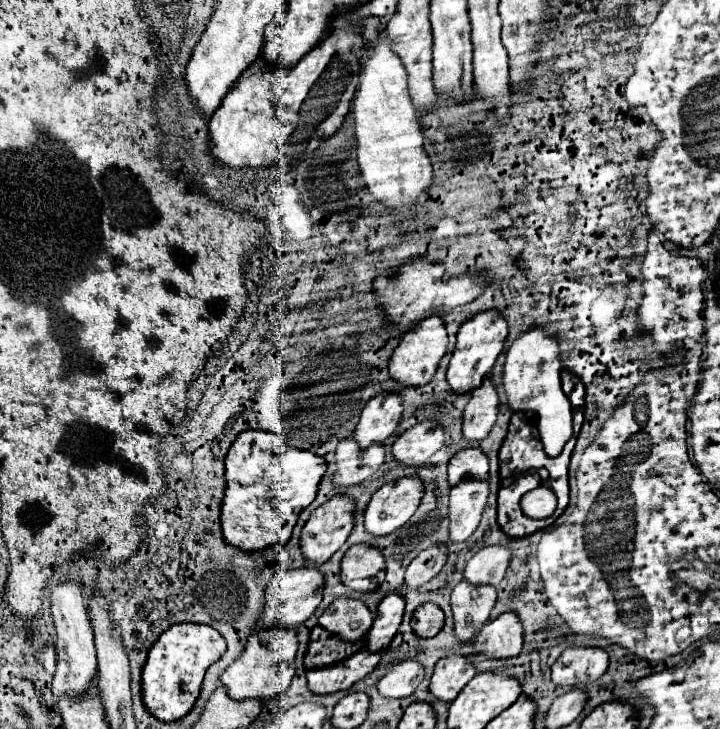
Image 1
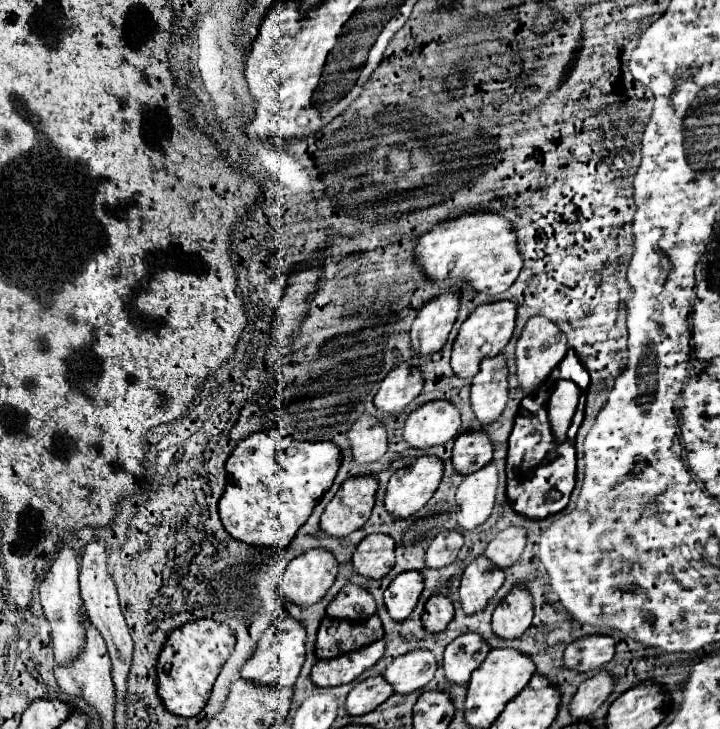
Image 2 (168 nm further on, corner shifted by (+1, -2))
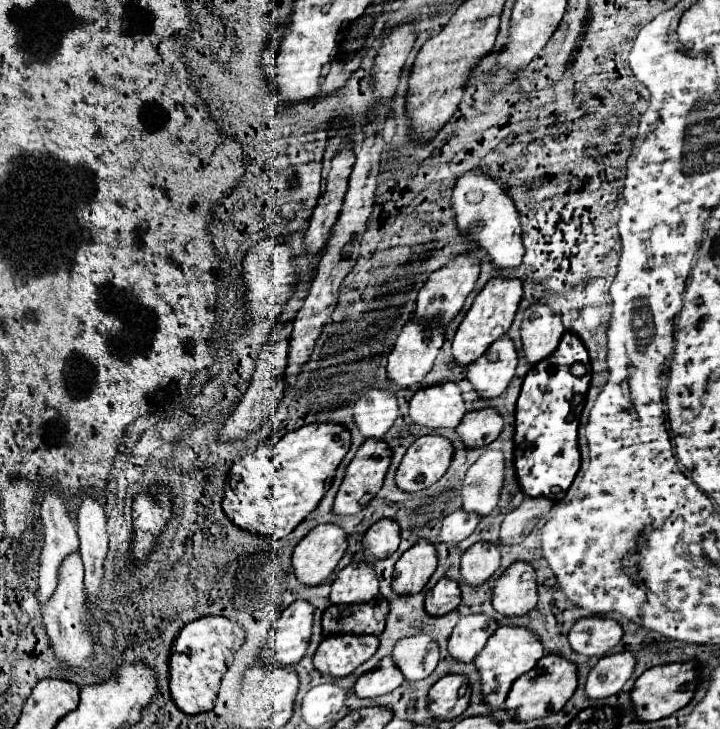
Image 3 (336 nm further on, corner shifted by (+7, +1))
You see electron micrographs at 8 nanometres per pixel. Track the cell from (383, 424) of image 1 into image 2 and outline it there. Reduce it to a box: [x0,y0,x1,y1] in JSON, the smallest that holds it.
[373,364,425,412]

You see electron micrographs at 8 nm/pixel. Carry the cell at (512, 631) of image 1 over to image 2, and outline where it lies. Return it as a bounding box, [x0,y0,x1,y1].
[493,586,533,638]

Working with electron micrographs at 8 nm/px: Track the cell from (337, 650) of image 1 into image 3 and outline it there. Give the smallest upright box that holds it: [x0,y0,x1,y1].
[323,597,387,635]

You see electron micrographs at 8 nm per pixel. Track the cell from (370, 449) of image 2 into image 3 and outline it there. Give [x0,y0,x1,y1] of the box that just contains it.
[353,391,397,439]

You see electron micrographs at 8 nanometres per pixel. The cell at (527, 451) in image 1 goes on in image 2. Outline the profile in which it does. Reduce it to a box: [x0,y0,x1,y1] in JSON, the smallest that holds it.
[507,350,589,520]

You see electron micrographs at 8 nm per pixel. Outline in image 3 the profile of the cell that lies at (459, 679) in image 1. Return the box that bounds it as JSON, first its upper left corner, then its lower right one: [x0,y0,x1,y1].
[449,615,495,663]

